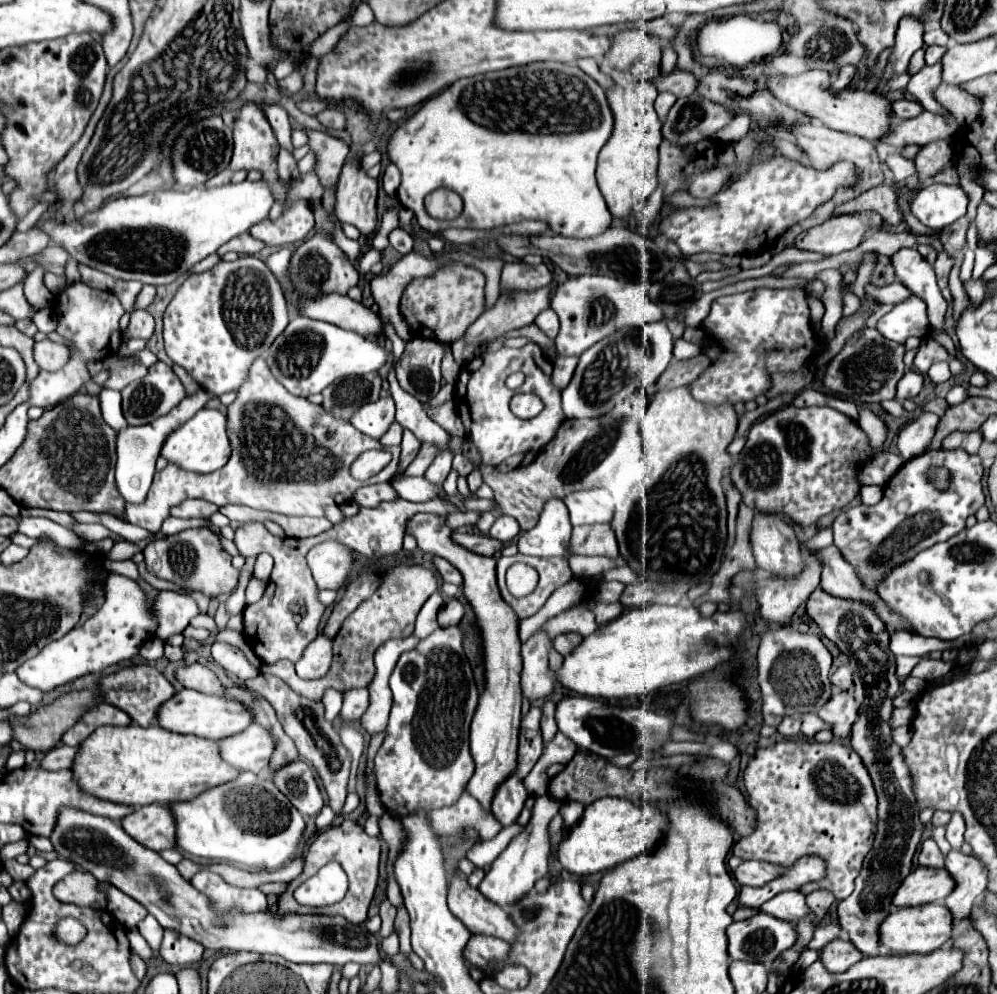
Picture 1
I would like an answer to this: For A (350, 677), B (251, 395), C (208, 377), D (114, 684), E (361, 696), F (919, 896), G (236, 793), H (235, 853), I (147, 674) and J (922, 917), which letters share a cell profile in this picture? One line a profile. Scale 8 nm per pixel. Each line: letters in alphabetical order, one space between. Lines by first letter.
A
B
C
D I
E
F
G H
J

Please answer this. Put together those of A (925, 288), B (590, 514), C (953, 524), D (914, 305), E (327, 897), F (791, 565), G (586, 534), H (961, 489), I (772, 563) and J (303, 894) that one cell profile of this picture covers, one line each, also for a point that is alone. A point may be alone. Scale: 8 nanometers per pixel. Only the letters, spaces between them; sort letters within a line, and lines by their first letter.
A
B
C H
D
E J
F I
G

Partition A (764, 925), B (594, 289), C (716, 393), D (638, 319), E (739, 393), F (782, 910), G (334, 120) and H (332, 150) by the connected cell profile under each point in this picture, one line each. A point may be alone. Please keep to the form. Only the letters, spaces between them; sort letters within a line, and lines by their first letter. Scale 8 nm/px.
A
B D
C E
F
G
H

